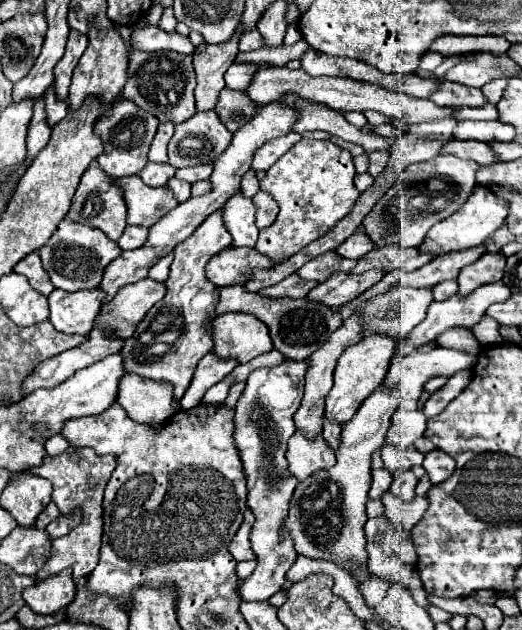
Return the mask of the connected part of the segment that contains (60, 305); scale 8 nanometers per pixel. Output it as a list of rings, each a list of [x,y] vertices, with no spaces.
[[[99,287],[81,289],[75,293],[53,289],[47,299],[51,307],[49,321],[57,331],[89,335],[93,329],[93,317],[97,317],[97,309],[101,309],[105,293],[101,293]]]

